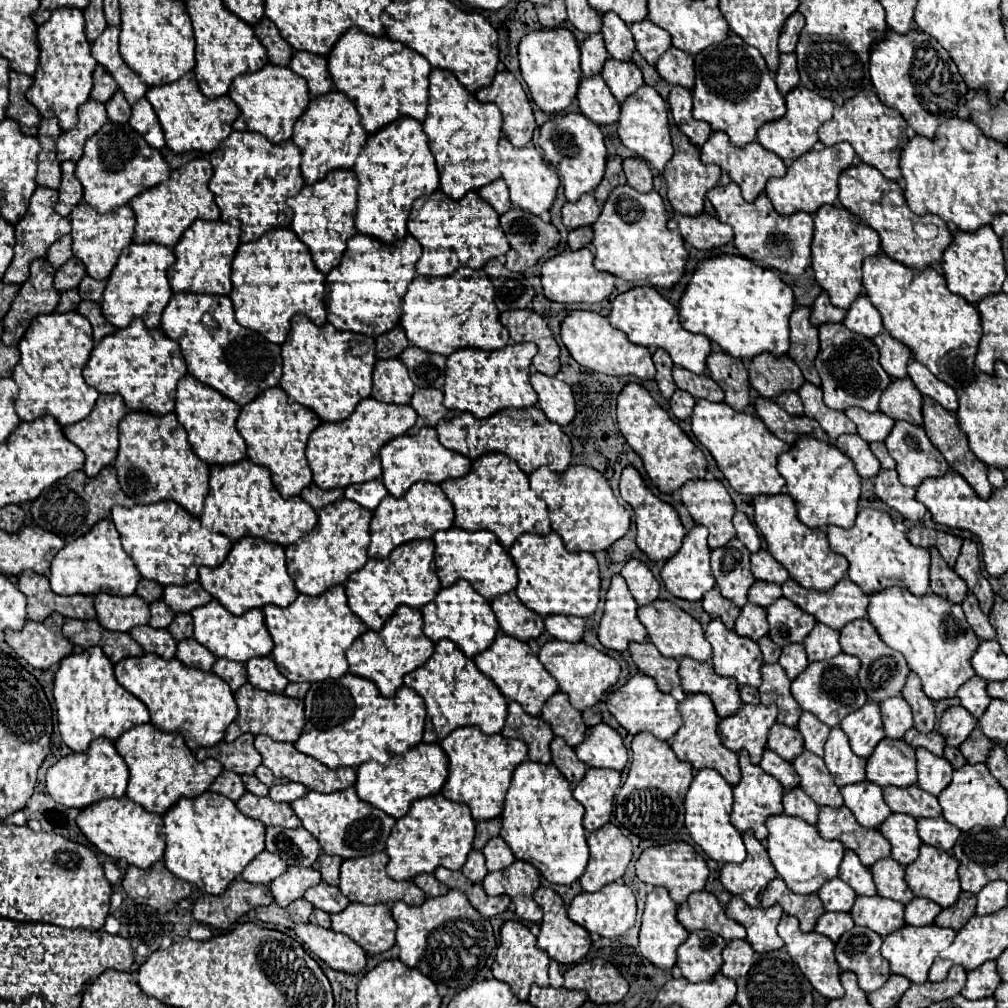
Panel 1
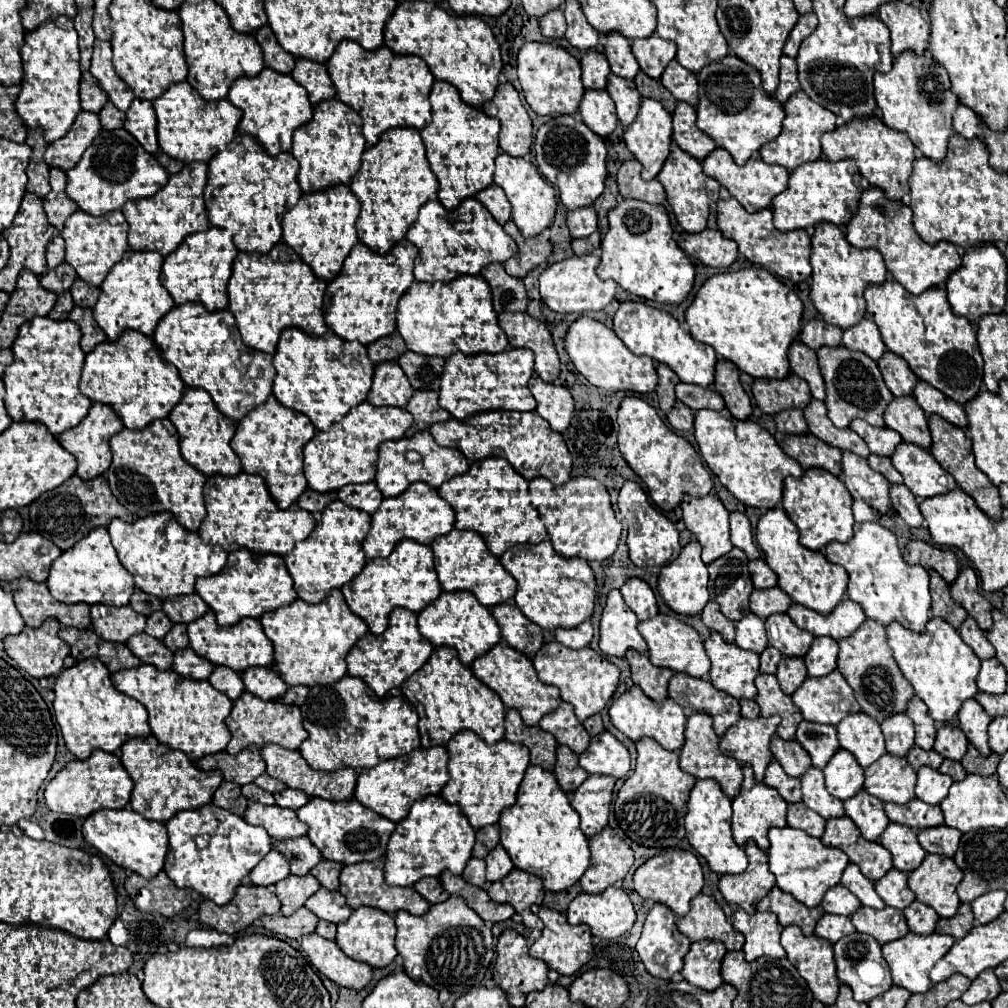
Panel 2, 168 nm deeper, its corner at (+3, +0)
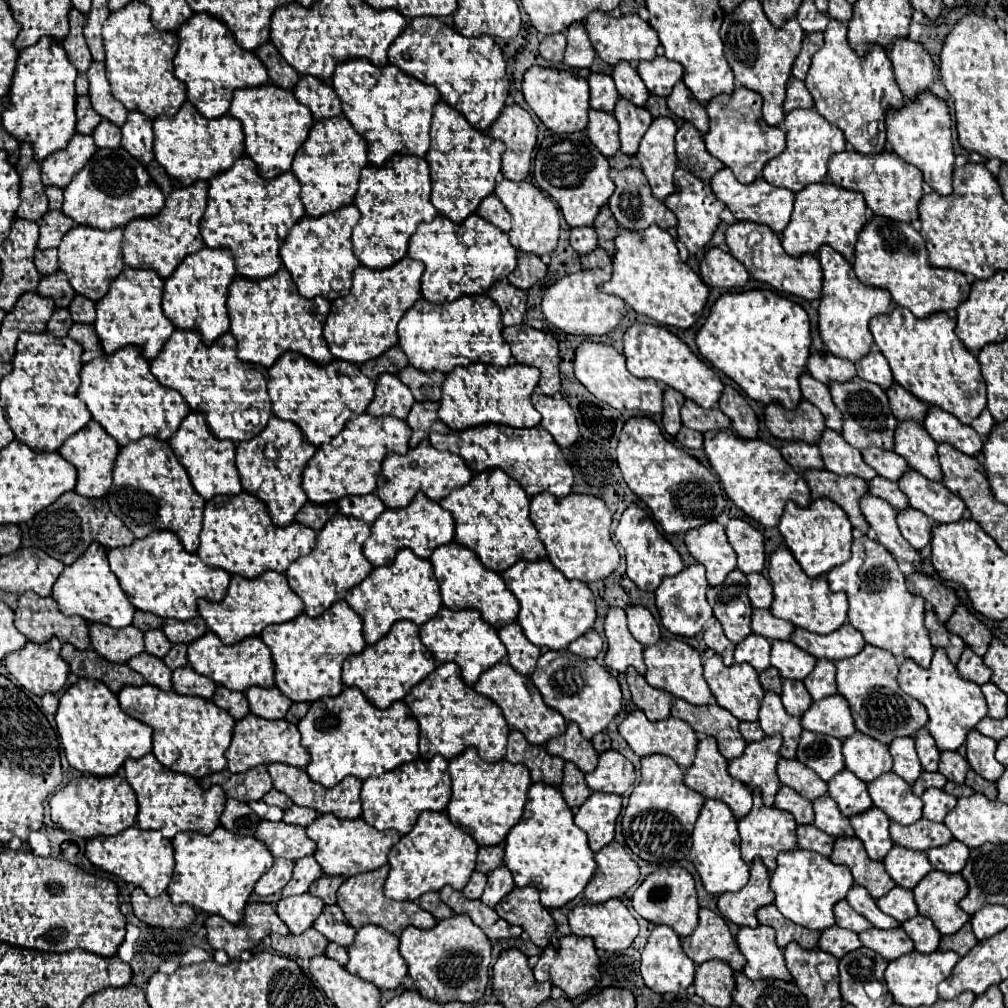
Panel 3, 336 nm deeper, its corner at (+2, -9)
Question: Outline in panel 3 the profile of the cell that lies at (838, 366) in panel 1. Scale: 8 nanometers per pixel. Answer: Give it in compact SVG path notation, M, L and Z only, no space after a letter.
M854 377L854 381L848 381L846 385L828 385L834 405L842 411L844 415L844 429L842 437L856 449L864 449L870 445L882 447L882 449L892 449L894 447L894 429L898 425L898 419L890 411L890 403L886 397L886 391L880 385L874 385L870 381L862 381L860 377Z

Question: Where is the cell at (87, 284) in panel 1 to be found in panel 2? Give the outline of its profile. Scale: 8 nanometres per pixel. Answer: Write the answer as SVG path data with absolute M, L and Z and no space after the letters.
M75 280L71 286L73 302L75 302L75 306L81 306L81 308L93 308L99 298L99 292L101 292L99 288L95 288L83 280Z

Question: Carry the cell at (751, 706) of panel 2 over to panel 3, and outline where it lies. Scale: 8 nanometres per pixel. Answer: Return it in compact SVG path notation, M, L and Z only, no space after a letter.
M742 721L740 723L740 733L742 733L742 737L746 739L746 741L760 741L760 739L764 739L766 735L764 735L764 731L762 731L762 727L758 725L758 721Z

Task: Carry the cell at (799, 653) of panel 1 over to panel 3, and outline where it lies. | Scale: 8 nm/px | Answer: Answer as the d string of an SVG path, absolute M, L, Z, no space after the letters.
M782 681L782 703L790 715L802 715L810 703L812 697L806 693L806 687L802 681Z

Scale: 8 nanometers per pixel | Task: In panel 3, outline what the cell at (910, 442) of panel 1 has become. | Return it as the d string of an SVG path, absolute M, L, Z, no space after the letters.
M908 469L898 479L898 485L906 493L908 503L926 513L934 523L958 521L964 515L966 505L958 495L950 493L940 481L932 481L914 469Z

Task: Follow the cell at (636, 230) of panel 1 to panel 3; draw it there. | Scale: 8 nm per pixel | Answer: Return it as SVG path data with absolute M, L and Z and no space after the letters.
M650 225L642 229L642 233L620 229L614 245L616 253L612 257L612 279L600 285L602 293L618 295L636 313L648 315L662 325L680 329L694 325L706 305L708 285L680 259L670 233L658 225Z

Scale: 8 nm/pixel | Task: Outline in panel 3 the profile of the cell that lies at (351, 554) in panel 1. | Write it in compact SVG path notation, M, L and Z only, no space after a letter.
M336 513L326 525L324 529L318 533L316 537L316 547L312 549L310 555L300 557L298 561L294 561L288 571L288 585L290 589L304 601L304 613L310 617L318 617L322 615L332 603L340 601L346 597L346 593L362 583L370 571L372 565L368 563L368 559L362 553L362 545L370 535L370 527L368 523L354 519L354 517L346 517L342 513Z

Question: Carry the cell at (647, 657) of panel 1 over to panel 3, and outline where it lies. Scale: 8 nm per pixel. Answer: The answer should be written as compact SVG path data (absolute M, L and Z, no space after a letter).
M628 669L626 679L630 685L632 701L636 703L638 709L646 713L650 721L660 721L670 717L670 703L674 699L670 693L648 685L648 681L642 675L638 675L636 669Z

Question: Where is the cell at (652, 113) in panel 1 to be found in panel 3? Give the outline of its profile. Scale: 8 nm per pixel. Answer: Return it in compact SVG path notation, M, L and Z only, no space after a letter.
M670 117L652 119L650 129L644 133L640 141L640 149L636 159L652 187L654 197L664 201L670 193L674 193L674 171L678 165L674 151L674 135L676 123Z

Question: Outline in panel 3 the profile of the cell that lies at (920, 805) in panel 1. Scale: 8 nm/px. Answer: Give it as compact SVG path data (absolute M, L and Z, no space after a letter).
M924 817L918 819L918 823L914 825L898 825L890 821L890 835L894 843L908 849L920 849L920 851L946 845L954 839L950 829L944 823L932 823Z

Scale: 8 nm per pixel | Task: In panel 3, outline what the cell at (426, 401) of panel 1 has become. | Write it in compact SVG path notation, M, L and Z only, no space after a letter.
M414 403L406 423L412 427L410 447L416 447L432 431L436 431L436 433L448 433L450 431L450 427L438 419L438 403Z

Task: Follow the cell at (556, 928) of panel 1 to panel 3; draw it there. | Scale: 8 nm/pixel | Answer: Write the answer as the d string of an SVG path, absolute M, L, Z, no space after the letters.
M566 935L560 937L558 947L546 947L534 967L534 977L542 983L542 981L552 981L552 985L560 987L568 997L576 997L582 995L586 991L590 991L598 981L600 981L600 973L598 973L598 955L596 955L596 947L590 941L590 937L576 937L576 935Z

